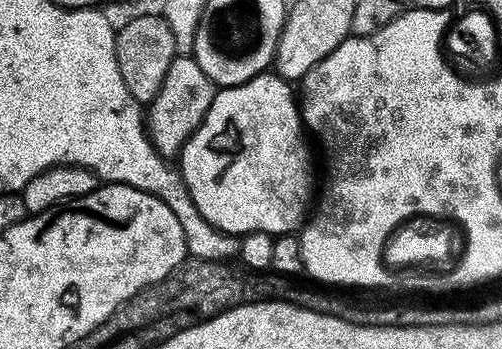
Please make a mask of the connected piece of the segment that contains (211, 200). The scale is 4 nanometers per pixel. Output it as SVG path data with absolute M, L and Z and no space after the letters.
M264 73L236 87L216 90L201 125L178 153L177 170L193 197L193 205L197 205L197 213L226 235L242 237L258 231L274 237L290 235L298 232L308 218L313 203L311 155L303 144L301 107L291 87L280 75Z

